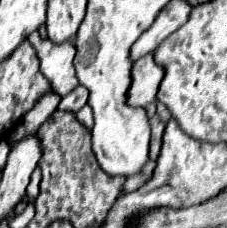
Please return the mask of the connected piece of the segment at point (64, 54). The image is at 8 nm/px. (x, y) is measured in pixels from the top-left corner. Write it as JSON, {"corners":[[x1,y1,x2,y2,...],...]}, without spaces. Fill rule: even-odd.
{"corners":[[38,31,29,35,29,41,37,49,37,57,41,61,41,73,51,81,53,91,61,97,71,93,75,85,79,85,73,67,73,57,75,57,73,41,55,45,49,39,41,39]]}

